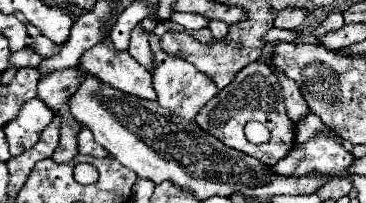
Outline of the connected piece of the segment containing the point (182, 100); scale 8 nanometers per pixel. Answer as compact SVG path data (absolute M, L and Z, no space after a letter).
M166 20L166 22L158 22L156 28L150 32L150 46L154 52L154 90L158 94L158 104L162 104L164 108L172 110L174 114L182 116L184 120L194 120L194 116L198 114L198 110L218 94L218 88L214 86L212 80L208 80L206 74L198 72L190 62L178 58L178 56L170 56L162 50L160 46L160 38L164 32L168 30L182 30L178 24Z

